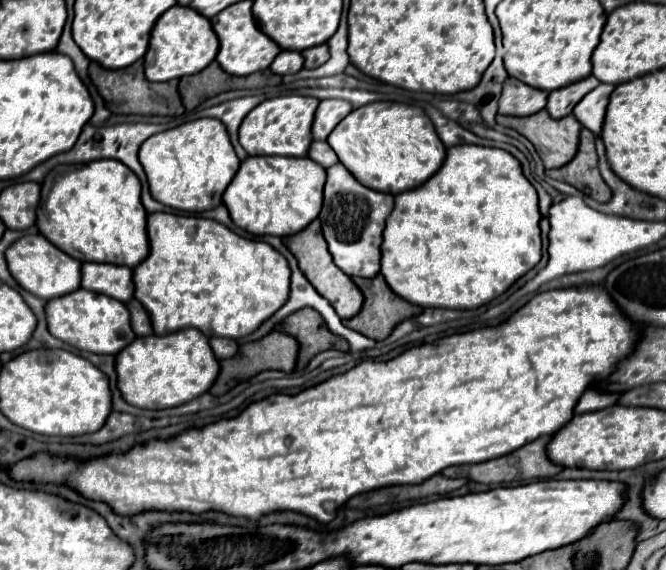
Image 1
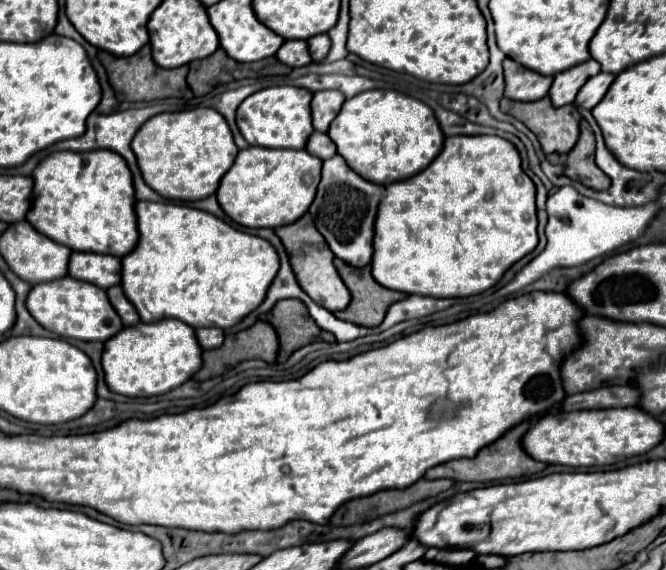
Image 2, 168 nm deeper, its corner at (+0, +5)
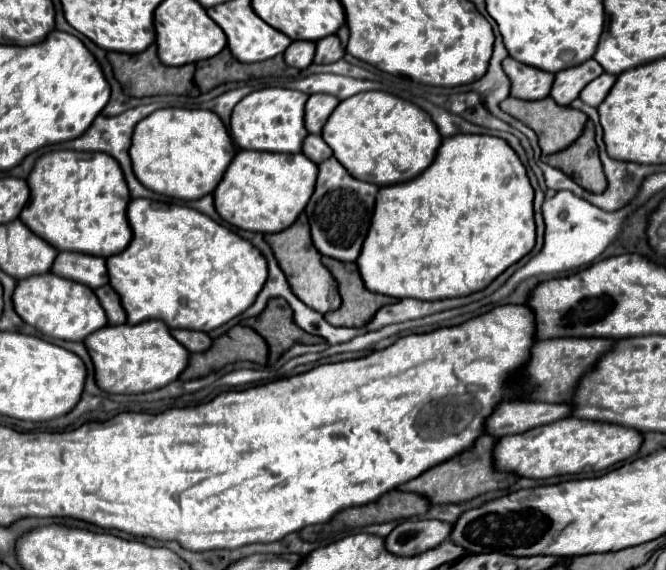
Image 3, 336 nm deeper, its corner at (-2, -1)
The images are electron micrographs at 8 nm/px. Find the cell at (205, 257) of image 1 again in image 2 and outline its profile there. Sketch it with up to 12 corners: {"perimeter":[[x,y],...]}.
{"perimeter":[[135,202],[121,286],[143,322],[229,328],[277,274],[267,240]]}

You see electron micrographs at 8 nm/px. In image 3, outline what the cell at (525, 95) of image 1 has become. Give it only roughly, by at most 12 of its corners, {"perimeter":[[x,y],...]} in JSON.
{"perimeter":[[511,56],[503,70],[511,96],[543,100],[553,86],[551,72],[521,64]]}

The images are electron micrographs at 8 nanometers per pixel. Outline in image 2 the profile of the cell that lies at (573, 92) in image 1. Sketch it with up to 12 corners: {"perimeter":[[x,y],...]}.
{"perimeter":[[587,60],[553,76],[553,106],[573,104],[579,88],[601,72]]}

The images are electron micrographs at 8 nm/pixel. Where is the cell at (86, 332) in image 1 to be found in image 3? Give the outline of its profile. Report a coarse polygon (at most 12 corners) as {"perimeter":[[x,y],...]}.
{"perimeter":[[19,280],[15,312],[45,336],[81,342],[109,324],[89,286]]}

